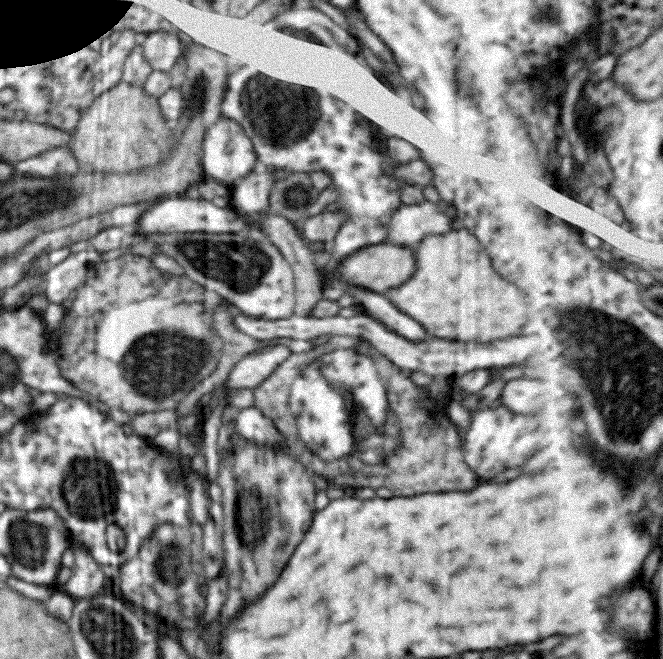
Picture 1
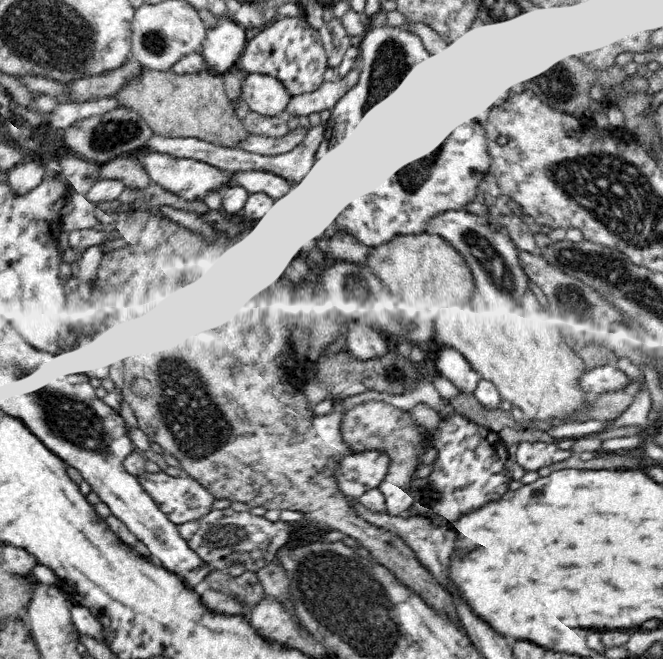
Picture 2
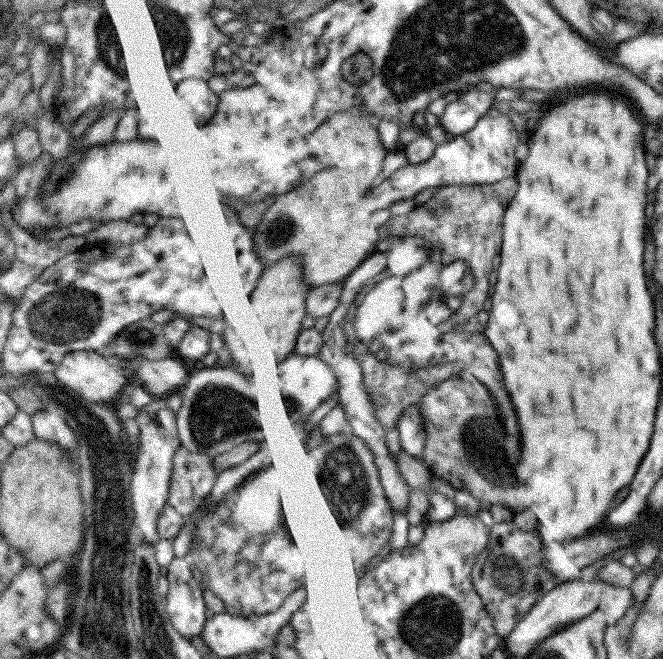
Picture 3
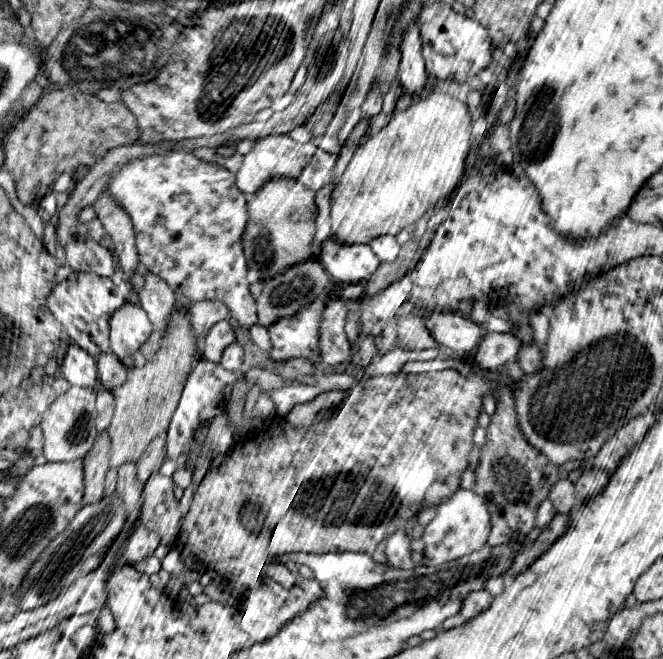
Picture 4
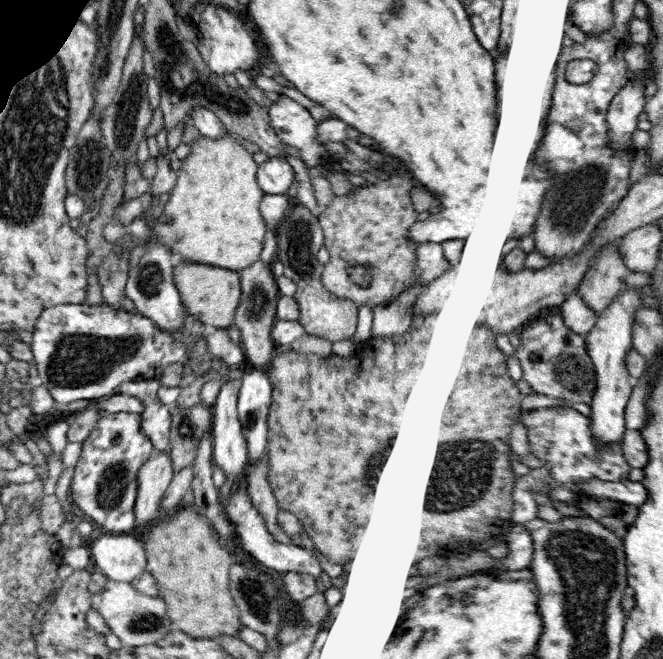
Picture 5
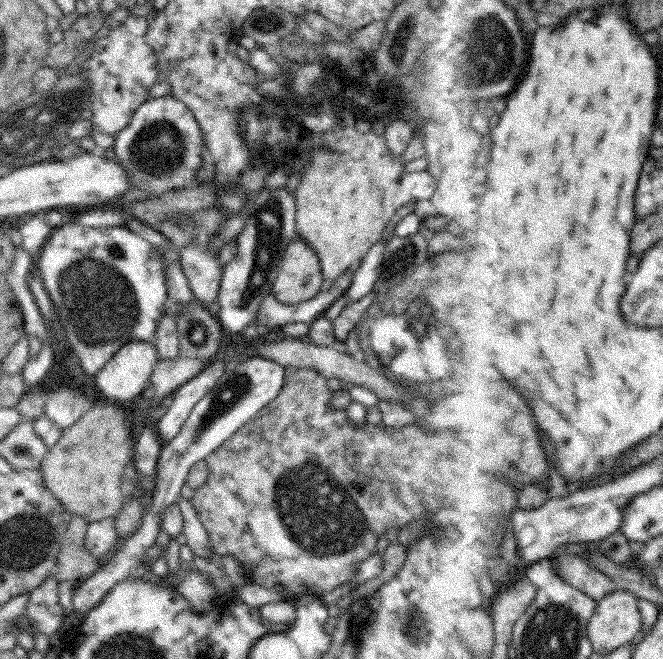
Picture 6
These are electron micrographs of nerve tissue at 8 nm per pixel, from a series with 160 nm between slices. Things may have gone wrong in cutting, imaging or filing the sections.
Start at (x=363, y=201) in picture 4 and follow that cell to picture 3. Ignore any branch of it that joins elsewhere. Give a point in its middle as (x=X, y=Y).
(x=340, y=213)

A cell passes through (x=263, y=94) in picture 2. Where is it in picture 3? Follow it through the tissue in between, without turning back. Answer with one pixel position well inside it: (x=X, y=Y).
(x=94, y=376)

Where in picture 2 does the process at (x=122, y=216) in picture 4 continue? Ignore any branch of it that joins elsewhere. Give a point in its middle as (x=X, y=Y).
(x=329, y=95)

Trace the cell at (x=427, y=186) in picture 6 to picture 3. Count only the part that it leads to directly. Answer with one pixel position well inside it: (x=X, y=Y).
(x=458, y=118)

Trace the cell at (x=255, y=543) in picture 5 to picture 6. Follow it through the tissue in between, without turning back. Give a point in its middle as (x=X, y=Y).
(x=197, y=542)

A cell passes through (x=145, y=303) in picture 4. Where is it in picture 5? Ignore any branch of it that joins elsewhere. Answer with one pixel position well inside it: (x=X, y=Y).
(x=205, y=494)

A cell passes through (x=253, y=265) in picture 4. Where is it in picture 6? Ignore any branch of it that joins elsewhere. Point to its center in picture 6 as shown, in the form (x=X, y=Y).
(x=298, y=281)

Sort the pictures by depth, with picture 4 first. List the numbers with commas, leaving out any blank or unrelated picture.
4, 2, 5, 6, 1, 3

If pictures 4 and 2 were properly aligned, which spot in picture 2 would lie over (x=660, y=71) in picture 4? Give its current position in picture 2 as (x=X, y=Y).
(x=632, y=592)

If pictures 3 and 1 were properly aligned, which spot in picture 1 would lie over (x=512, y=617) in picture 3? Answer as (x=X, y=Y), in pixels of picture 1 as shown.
(x=128, y=572)

